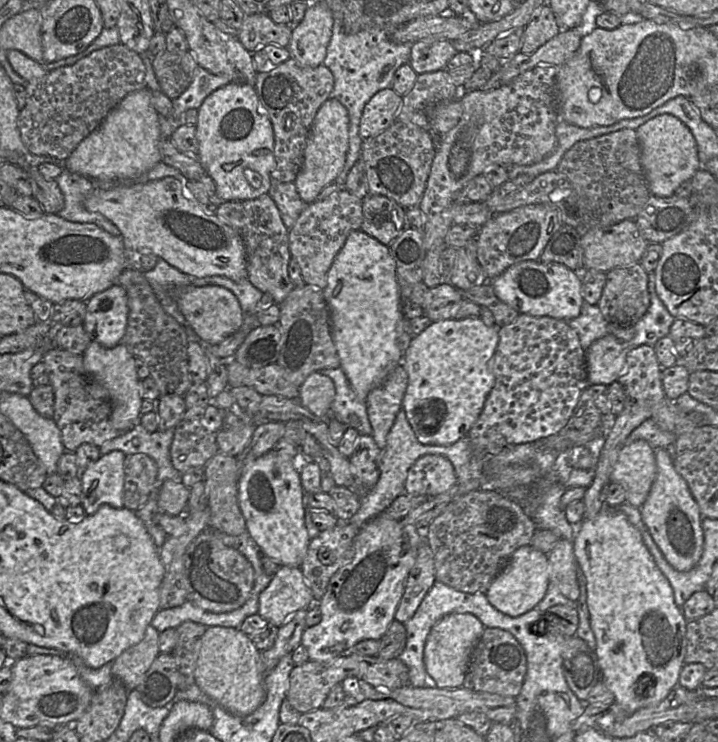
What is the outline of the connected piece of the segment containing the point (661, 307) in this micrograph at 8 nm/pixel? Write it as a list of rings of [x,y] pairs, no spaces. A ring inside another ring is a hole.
[[[655,272],[648,273],[648,290],[650,294],[650,306],[643,317],[635,324],[635,335],[628,341],[623,342],[627,348],[634,348],[640,345],[654,346],[656,342],[667,335],[669,335],[671,325],[676,319],[666,308],[662,300],[659,298],[656,292],[655,286]]]

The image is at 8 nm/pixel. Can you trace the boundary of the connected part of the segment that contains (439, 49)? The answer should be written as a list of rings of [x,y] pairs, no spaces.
[[[424,39],[412,45],[408,64],[418,75],[436,72],[444,70],[457,53],[449,40]]]

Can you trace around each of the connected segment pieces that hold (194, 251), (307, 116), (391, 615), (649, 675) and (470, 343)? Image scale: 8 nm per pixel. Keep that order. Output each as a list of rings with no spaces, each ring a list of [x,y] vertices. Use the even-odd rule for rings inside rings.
[[[168,176],[159,180],[133,185],[118,185],[111,189],[96,188],[84,202],[89,212],[98,212],[112,222],[121,232],[128,253],[151,251],[171,266],[195,278],[224,276],[233,281],[247,278],[246,256],[238,233],[223,223],[216,214],[207,214],[187,193],[178,179]]]
[[[291,57],[269,72],[257,73],[254,88],[274,131],[275,168],[271,173],[274,181],[295,181],[302,167],[307,138],[315,115],[330,98],[333,87],[333,74],[323,64],[304,68]]]
[[[381,514],[361,527],[347,552],[347,562],[331,577],[318,603],[321,621],[306,627],[303,633],[301,644],[306,648],[310,661],[332,662],[341,656],[348,656],[362,640],[381,640],[395,620],[407,577],[424,541],[424,530]]]
[[[605,506],[594,518],[583,519],[579,524],[576,534],[572,540],[574,555],[577,565],[584,574],[587,591],[587,606],[590,618],[590,627],[596,640],[596,655],[600,667],[600,679],[604,685],[613,693],[617,703],[627,713],[645,707],[657,706],[669,693],[678,686],[679,675],[684,666],[686,654],[686,624],[687,620],[674,602],[673,590],[657,567],[652,555],[645,546],[640,532],[628,521],[627,517],[618,507]]]
[[[480,317],[435,321],[413,337],[402,359],[402,365],[408,375],[403,409],[420,443],[451,445],[468,434],[495,384],[492,361],[498,342],[499,328],[496,325],[486,325]]]

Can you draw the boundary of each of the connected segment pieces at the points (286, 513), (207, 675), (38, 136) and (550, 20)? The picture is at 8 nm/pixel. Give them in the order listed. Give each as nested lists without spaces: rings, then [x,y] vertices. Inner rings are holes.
[[[273,450],[254,460],[239,479],[239,504],[246,520],[247,531],[262,554],[270,557],[281,567],[301,567],[307,554],[311,538],[305,525],[304,492],[300,473],[294,468],[292,461],[282,460]]]
[[[212,626],[201,637],[201,647],[194,672],[195,683],[207,696],[228,712],[245,717],[266,699],[261,652],[239,628]]]
[[[121,42],[95,50],[68,66],[48,71],[43,77],[28,81],[26,105],[20,111],[18,127],[29,152],[66,161],[77,145],[94,131],[108,112],[126,95],[146,87],[146,67],[140,54]]]
[[[548,3],[523,28],[519,52],[531,54],[559,33],[555,15]]]

